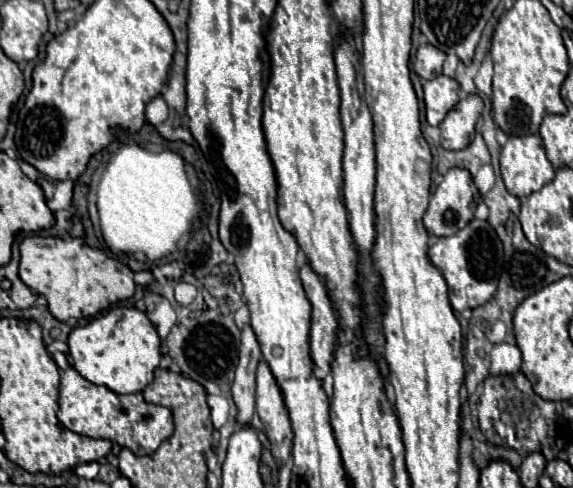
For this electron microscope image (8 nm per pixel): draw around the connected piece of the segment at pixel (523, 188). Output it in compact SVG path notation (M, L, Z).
M536 134L508 136L508 142L500 150L500 172L502 172L508 192L512 192L518 198L540 190L544 184L548 184L554 178L554 166L548 162L544 154L542 138Z

